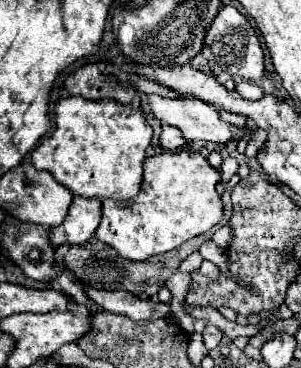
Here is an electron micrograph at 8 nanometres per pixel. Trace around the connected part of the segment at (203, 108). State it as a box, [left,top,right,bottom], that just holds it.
[148,94,248,146]

